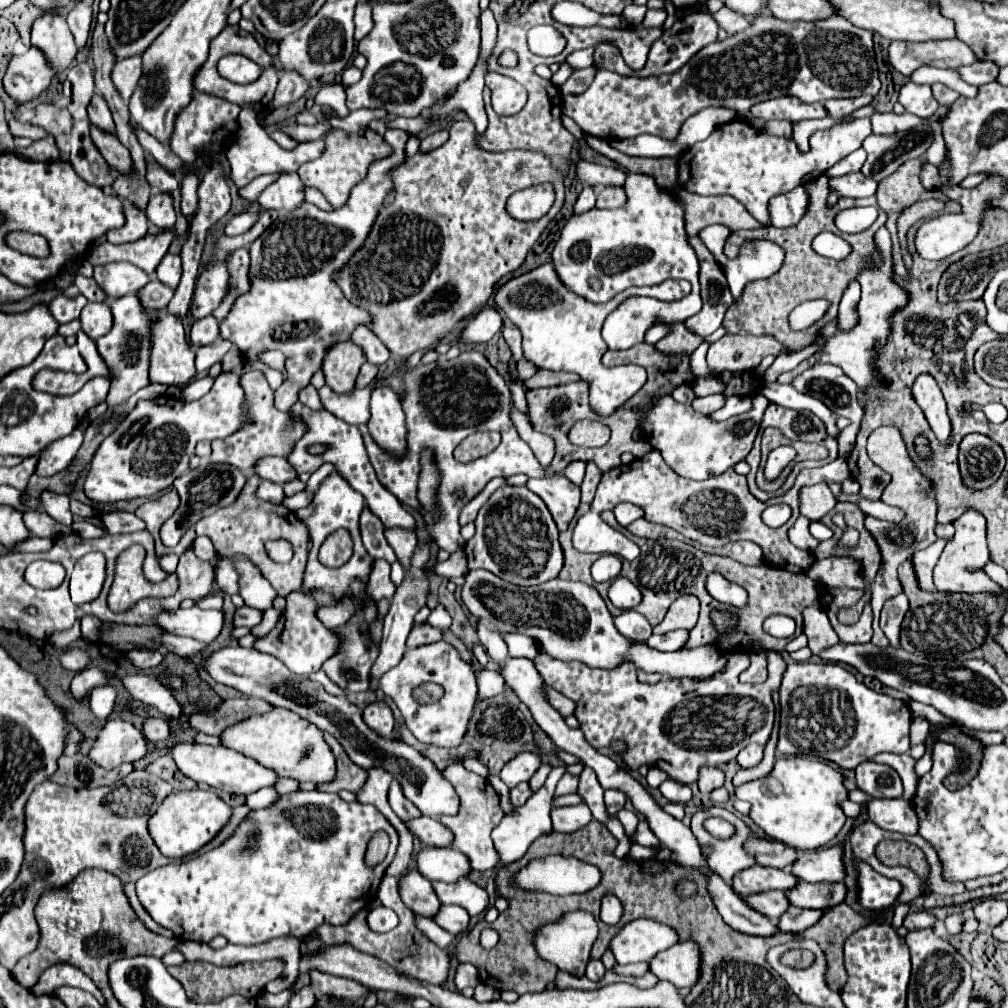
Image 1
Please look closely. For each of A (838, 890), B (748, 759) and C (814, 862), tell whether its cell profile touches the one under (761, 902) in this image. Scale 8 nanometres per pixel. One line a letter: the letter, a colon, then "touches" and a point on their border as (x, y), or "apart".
A: touches (788, 898)
B: apart
C: apart

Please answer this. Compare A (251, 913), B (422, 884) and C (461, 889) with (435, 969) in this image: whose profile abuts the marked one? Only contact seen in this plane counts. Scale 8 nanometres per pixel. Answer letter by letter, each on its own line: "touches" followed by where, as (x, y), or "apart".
A: touches (335, 926)
B: touches (400, 896)
C: apart

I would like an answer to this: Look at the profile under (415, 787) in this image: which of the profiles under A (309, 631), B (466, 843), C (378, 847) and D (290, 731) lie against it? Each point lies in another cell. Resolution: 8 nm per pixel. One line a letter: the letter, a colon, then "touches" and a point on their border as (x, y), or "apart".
A: touches (280, 661)
B: touches (455, 792)
C: apart
D: touches (301, 716)

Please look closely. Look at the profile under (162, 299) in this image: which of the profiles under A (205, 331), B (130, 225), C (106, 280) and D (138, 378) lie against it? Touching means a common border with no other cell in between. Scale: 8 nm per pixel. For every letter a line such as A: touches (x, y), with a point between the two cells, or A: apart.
A: apart
B: apart
C: touches (142, 286)
D: touches (145, 305)

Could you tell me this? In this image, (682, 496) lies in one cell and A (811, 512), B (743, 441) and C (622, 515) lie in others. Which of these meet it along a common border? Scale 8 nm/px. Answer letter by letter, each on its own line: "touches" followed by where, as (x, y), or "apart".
A: touches (808, 486)
B: touches (687, 477)
C: touches (630, 503)

